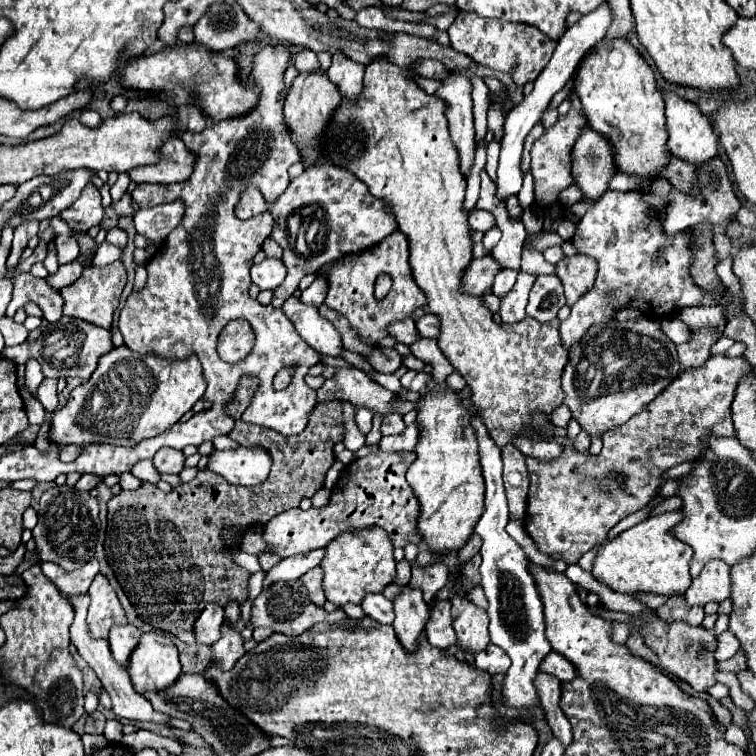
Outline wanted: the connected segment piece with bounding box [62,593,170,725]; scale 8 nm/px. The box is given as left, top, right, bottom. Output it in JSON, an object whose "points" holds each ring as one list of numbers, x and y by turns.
{"points":[[62,593,72,609,74,609,74,621,72,621,72,627,70,627,70,639,72,639,72,645,76,647,76,651,84,657,84,661,94,669,94,673,98,675,98,679,102,681,104,689,108,691,110,699,112,699,112,709,114,709,114,715,120,717,120,719,130,719,130,721,152,721,152,723,164,723,164,725,170,725,170,717,164,715,164,713,158,713,152,709,150,701,144,699,142,695,138,695,134,689,132,689,132,683,130,683,130,675,126,675,126,669,118,667,118,663,114,663,114,657,110,655,110,647,106,643,106,639,94,639,88,631,88,623,86,623,86,611,88,611,88,603,90,603,90,595,78,595,78,597,72,597,72,595,66,595]]}

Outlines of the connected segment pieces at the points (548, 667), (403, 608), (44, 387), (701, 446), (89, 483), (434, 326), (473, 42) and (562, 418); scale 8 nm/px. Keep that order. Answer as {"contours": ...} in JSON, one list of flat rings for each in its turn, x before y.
{"contours":[[[552,651,550,655,546,655,546,659,542,659,540,671,542,673,550,673,550,675,558,677,560,681,570,681,570,679,576,677,574,665,570,665,568,659,564,659,562,655,558,655,556,651]],[[404,587,402,595,394,599,396,619,392,623,398,641,404,645,406,651,418,651,418,639,430,619,430,607,422,599,422,591,412,587]],[[44,379,40,389,38,389,38,401,44,405,46,413,52,413,58,405,58,395,56,395,56,381,54,379]],[[714,355,710,357,702,367,688,369,646,407,646,411,640,411,630,419,628,423,606,431,602,441,602,453,598,457,592,457,588,453,578,453,572,447,564,447,560,459,552,463,542,463,538,459,526,457,526,465,530,471,530,495,528,495,528,519,526,519,526,531,534,539,536,547,542,553,562,553,566,563,578,563,578,559,594,549,596,545,602,545,608,537,608,531,624,517,640,511,654,499,658,487,662,485,660,475,674,467,688,461,698,459,708,449,708,435,716,433,722,437,734,437,732,427,732,399,736,393,736,387,744,375,750,375,752,367,744,357,726,357,726,355]],[[82,475,80,481,76,483,76,489,78,489,78,491,90,491,90,489,94,489,100,481,102,481,102,477,98,477,98,475]],[[426,313,424,317,420,317,418,321,414,321,416,327,418,327,418,333,420,337,430,337,430,339,436,339,438,337,438,317,434,317,432,313]],[[458,13,458,19,448,29,450,45,464,55,470,55,478,65,486,65,496,71,510,71,516,85,524,87,526,83,534,81,546,63,550,61,550,55,554,53,556,41,546,39,542,31,536,27,526,27,526,23,508,23,498,19,486,19,476,13]],[[560,405,558,409,554,409,554,415,552,415,552,423,556,425,556,427,564,427,566,429,566,425,568,425,568,421,570,421,570,411,568,411,568,407,566,405]]]}

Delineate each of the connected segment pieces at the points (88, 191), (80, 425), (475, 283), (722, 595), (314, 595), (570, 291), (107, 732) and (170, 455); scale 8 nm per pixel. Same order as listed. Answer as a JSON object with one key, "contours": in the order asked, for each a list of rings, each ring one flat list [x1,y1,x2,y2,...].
{"contours":[[[88,183,82,189,80,197,66,211,60,213,60,219,64,219,68,227,78,233,86,233,90,227,100,225,102,217,104,217,104,209,100,203,100,193,92,183]],[[122,345,100,359,92,377,70,393,66,407,52,413,48,439,58,445,110,443,134,447,142,439,168,431,196,405,204,391,206,381,198,359,192,357,178,363,152,355,136,359,136,355]],[[486,255,482,259,474,259,462,277,464,289,470,291,468,295,480,297,480,295,488,293,492,289,492,281,500,269,502,269,502,265,492,255]],[[718,559,708,561,700,577,692,581,684,593,686,605,706,605,710,601,722,603,730,597,730,567]],[[316,567,316,569,310,569,304,577,302,577,302,583,306,585,306,589,310,591,310,599,322,607,326,597,324,597,324,585,322,585,322,567]],[[588,255,566,257,556,265,556,275,560,277,560,281,564,285,568,305,574,305,594,285,596,259,592,259]],[[108,719,106,729,104,729,104,737,110,743,120,743,122,741,122,725,116,719]],[[160,449,154,455,154,467,158,469,158,473,174,473,178,475,184,469,184,453,176,451,176,449]]]}

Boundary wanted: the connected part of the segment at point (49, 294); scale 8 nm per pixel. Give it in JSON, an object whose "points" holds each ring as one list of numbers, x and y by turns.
{"points":[[12,273,14,279,14,295,6,309,6,317,14,317,14,313,26,303,34,301,42,311,48,323,56,323,62,317,62,295,58,289,48,285,46,279,36,279,32,273]]}

